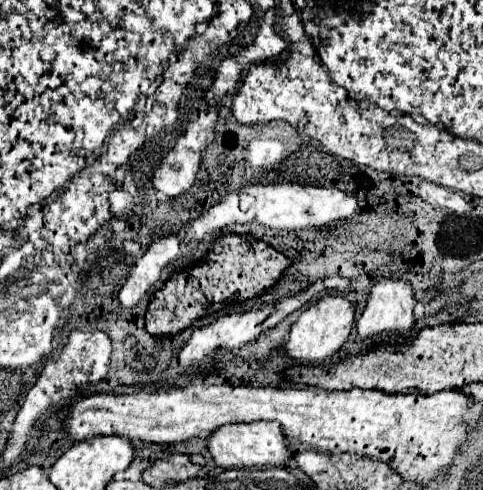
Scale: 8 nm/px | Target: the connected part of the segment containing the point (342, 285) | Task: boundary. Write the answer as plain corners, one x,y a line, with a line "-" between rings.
339,276
328,277
322,280
323,284
329,289
345,292
350,289
350,281

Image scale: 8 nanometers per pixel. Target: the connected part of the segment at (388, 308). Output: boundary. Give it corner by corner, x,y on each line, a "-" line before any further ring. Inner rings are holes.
382,279
378,281
372,289
370,289
370,297
366,303
366,309
362,313
362,317
356,321
356,331
360,339
372,339
372,337
380,337
386,333
400,333
400,335
408,335
414,327
414,293
412,293
412,285
400,279

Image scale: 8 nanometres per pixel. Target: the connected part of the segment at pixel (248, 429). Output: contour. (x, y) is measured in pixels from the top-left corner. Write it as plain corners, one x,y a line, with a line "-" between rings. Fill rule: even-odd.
256,421
242,425
224,425
212,433
208,439
208,449
218,467
230,469
250,469
250,467
280,467
290,459
286,437
278,421

